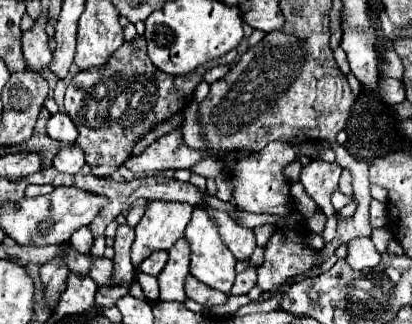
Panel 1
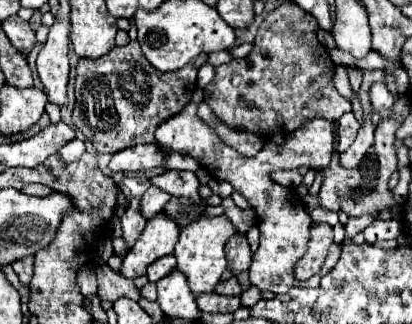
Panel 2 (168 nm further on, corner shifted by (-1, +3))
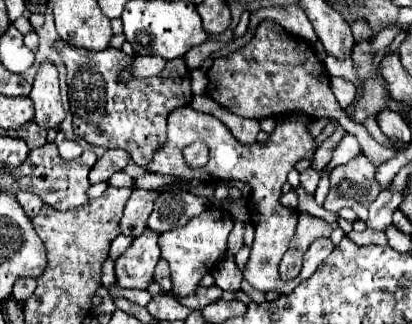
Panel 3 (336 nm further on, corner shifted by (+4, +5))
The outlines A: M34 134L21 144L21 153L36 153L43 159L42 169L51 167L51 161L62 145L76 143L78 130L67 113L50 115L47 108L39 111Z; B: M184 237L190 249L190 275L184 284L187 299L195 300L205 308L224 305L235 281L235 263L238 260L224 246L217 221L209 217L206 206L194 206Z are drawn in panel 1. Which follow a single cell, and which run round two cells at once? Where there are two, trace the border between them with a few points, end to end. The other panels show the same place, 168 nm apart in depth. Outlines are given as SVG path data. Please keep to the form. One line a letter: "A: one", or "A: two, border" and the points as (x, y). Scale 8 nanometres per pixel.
A: two, border (50, 115), (45, 122), (45, 131), (62, 144)
B: two, border (190, 275), (210, 288), (224, 292), (227, 295)

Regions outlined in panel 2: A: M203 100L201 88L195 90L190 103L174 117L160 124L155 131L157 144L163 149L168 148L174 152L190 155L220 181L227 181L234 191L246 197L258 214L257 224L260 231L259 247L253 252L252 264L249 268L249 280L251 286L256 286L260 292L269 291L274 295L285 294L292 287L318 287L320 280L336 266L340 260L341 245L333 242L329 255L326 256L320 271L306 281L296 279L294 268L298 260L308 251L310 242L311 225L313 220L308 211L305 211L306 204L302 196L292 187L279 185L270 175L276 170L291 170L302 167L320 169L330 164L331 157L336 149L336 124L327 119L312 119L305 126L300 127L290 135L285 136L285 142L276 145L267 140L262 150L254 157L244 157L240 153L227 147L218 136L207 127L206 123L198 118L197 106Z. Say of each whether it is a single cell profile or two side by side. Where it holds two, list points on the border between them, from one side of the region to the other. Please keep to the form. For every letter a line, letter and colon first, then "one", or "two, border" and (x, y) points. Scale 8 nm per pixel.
A: one

